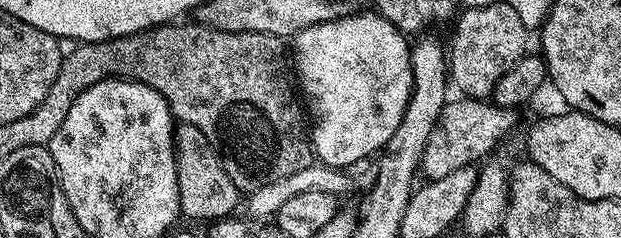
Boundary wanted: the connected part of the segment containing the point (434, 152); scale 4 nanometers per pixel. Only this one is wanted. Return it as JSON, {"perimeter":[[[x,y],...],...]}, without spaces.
{"perimeter":[[[461,96],[458,99],[450,99],[443,105],[439,120],[435,123],[434,130],[431,131],[430,138],[427,140],[426,150],[421,159],[421,168],[423,172],[425,170],[428,179],[439,180],[456,172],[457,169],[476,163],[475,160],[491,151],[514,128],[517,122],[517,110],[512,106],[501,106],[493,100],[476,97]]]}

